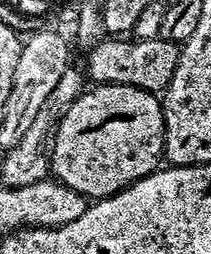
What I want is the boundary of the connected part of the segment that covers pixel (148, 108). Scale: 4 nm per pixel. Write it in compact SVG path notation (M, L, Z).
M93 85L65 110L51 140L51 171L58 183L75 189L90 201L106 199L130 187L136 179L158 170L165 153L165 112L154 92L131 85Z

